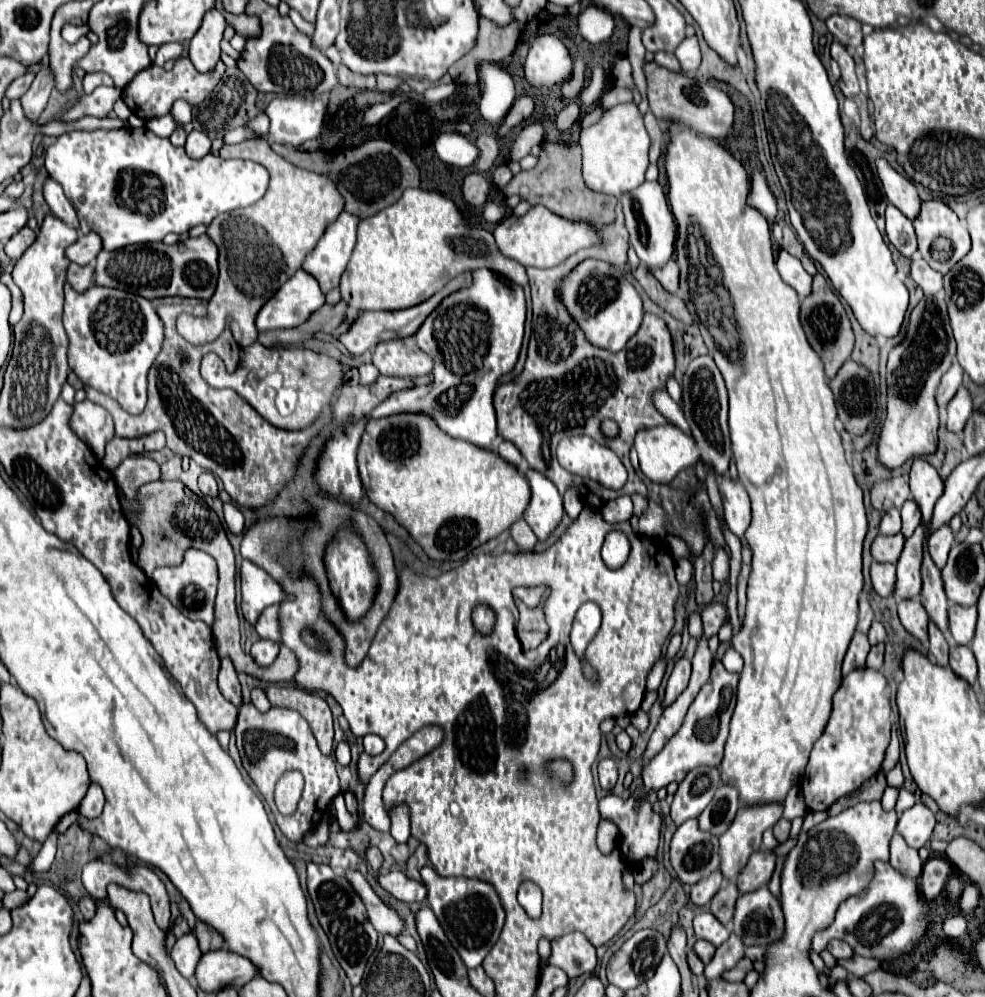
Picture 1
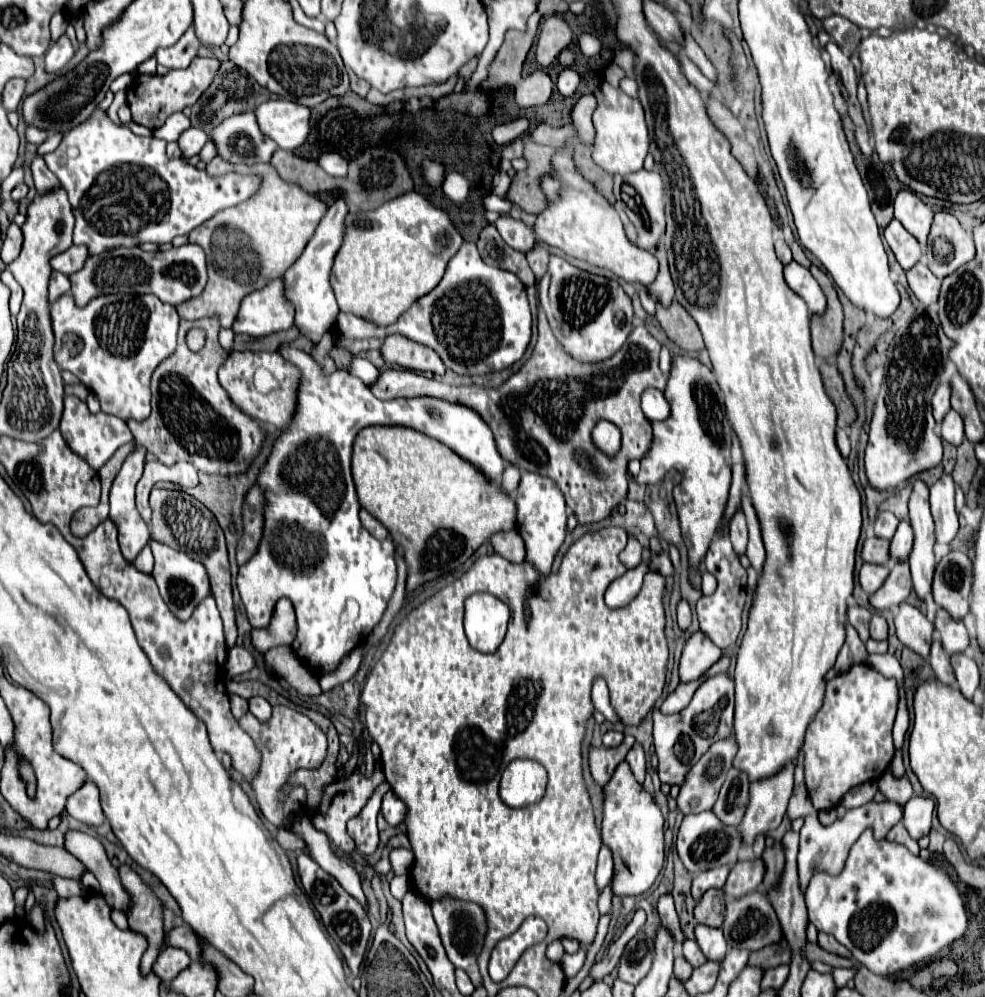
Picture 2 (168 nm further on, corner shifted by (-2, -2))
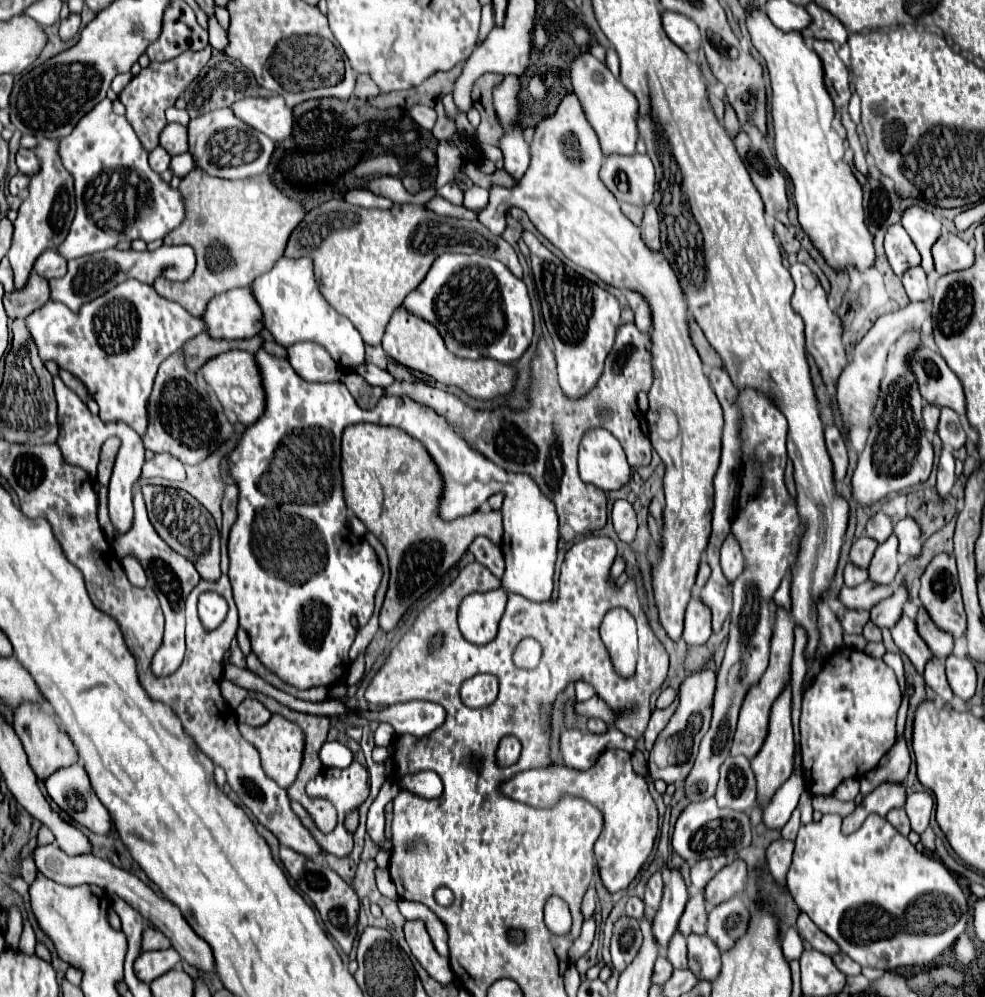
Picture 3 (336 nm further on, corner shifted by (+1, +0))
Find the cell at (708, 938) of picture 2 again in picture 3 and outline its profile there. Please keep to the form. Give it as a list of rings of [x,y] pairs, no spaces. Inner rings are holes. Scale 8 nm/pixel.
[[[690,934],[688,942],[688,968],[698,980],[714,980],[720,974],[720,950],[708,936]]]

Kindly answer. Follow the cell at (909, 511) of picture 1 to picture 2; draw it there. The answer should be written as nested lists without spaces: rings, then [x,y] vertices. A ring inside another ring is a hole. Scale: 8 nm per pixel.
[[[903,520],[891,540],[891,558],[905,560],[913,546],[913,528],[909,528],[909,520]]]

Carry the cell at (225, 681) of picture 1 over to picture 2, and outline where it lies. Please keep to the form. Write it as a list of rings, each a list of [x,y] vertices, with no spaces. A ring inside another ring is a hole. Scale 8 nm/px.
[[[229,694],[229,700],[231,700],[231,710],[233,710],[235,718],[241,718],[249,710],[249,700],[245,700],[237,694]]]

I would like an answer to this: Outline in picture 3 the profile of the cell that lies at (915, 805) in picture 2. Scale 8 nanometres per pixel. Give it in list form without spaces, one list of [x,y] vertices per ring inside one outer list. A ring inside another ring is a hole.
[[[914,792],[908,796],[904,808],[906,808],[906,814],[910,818],[910,826],[914,832],[922,834],[928,828],[932,804],[934,804],[934,798],[930,792]]]

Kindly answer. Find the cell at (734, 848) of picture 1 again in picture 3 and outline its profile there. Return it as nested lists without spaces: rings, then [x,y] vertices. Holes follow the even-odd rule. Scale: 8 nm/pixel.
[[[790,682],[786,684],[784,692],[774,700],[772,710],[770,710],[770,724],[768,724],[768,736],[758,752],[758,756],[752,758],[752,768],[758,780],[758,802],[766,806],[772,798],[772,794],[790,778],[792,774],[792,764],[794,764],[794,732],[792,732],[792,690]]]

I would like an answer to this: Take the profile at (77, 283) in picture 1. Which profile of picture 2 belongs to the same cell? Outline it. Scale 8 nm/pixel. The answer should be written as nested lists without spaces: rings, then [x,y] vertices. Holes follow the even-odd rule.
[[[53,272],[51,282],[49,282],[49,302],[55,302],[59,296],[67,292],[69,292],[69,276],[61,272]]]

